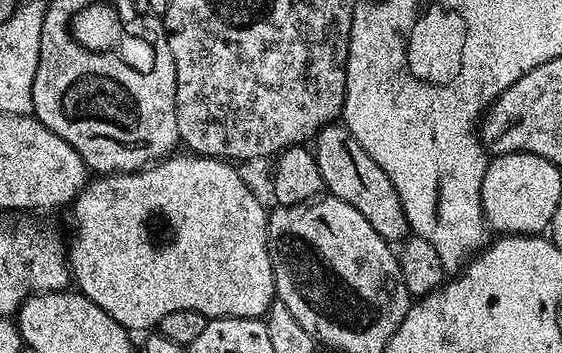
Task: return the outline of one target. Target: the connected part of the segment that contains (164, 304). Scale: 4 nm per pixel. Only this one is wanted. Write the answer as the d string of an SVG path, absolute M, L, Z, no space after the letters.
M178 151L154 162L153 165L136 170L135 173L108 173L95 176L78 194L72 205L74 221L78 224L78 234L75 235L74 242L71 245L69 242L68 245L68 268L77 292L92 299L96 307L112 315L112 319L116 319L116 323L120 323L127 331L153 330L162 322L164 315L172 315L172 311L200 311L200 315L208 319L219 317L265 318L276 300L274 272L266 242L268 209L267 206L264 207L258 202L257 195L246 186L245 179L233 168L237 169L229 160L220 157L202 157L190 151Z

